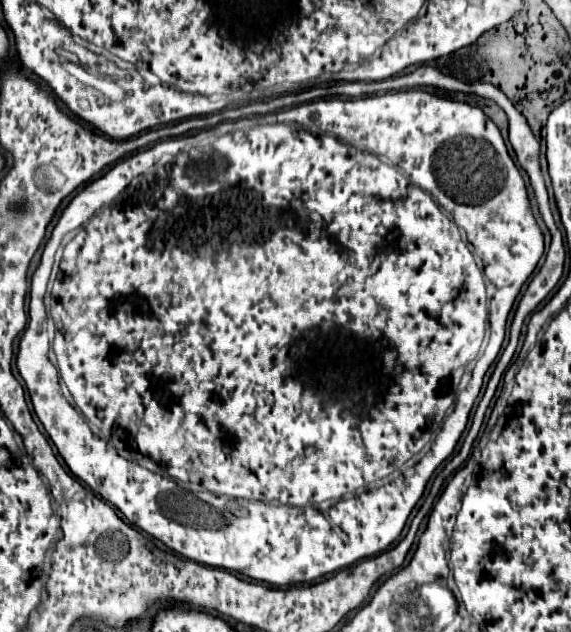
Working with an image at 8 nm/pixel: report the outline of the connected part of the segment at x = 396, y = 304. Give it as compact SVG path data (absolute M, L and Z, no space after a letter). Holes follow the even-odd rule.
M416 88L407 91L393 90L385 93L368 95L366 97L359 96L359 98L349 98L349 96L327 96L327 98L315 98L315 100L311 100L311 102L303 102L303 106L283 109L283 112L268 113L266 115L256 116L255 118L244 118L233 122L227 121L214 128L201 130L193 135L184 135L176 137L175 139L170 138L157 142L153 147L143 150L143 152L139 152L139 154L121 160L121 162L115 164L107 174L103 174L101 178L89 182L89 184L87 184L87 186L85 186L85 188L83 188L83 190L67 204L67 208L63 210L63 214L61 214L61 218L59 218L59 222L57 222L57 226L53 228L53 234L51 234L49 242L45 244L41 256L41 264L39 264L39 268L35 270L31 280L29 324L27 324L27 328L25 328L23 334L21 334L19 350L17 350L17 370L19 370L21 378L25 380L25 386L27 386L27 390L29 390L29 396L31 396L31 402L33 402L33 408L35 408L35 414L37 414L37 418L43 422L43 426L45 426L49 438L51 438L53 444L57 446L57 450L59 450L59 454L63 456L63 460L65 460L65 464L69 466L69 470L71 470L81 482L85 482L85 484L91 490L99 494L103 500L111 502L111 504L113 504L113 506L115 506L115 508L117 508L117 510L119 510L133 526L141 528L141 530L147 532L149 536L161 540L167 548L175 550L175 552L181 554L183 558L195 560L195 562L199 562L199 564L213 566L213 568L223 568L223 570L231 570L231 572L241 572L241 574L245 574L245 576L249 576L249 578L253 578L253 580L267 582L267 584L279 586L279 588L281 588L281 586L291 586L291 584L303 584L303 582L319 580L319 578L323 578L323 576L327 576L327 574L333 574L333 572L337 572L337 570L341 570L341 568L347 568L347 566L351 566L351 564L355 564L355 562L359 562L359 560L363 560L363 558L369 558L369 556L375 556L375 554L379 554L379 552L385 552L397 538L398 542L406 536L413 518L419 511L413 510L413 508L420 509L423 505L430 492L433 481L437 476L436 473L441 472L444 468L442 467L441 462L445 465L452 459L449 458L449 456L453 457L456 455L462 447L464 438L472 424L477 406L486 390L489 378L491 377L503 350L509 342L509 328L513 316L515 315L515 310L517 310L517 306L523 293L525 293L525 290L527 289L531 278L537 274L541 269L541 266L543 266L551 243L551 234L539 213L534 191L530 185L526 172L522 168L520 168L519 172L519 168L513 164L513 160L511 160L509 153L515 152L509 140L503 140L503 136L501 136L501 132L499 132L499 128L495 126L493 120L491 120L491 126L487 126L487 116L483 114L481 108L469 106L469 104L465 104L465 102L453 102L453 100L447 100L447 98L439 98L439 96L435 94L429 94L429 92ZM462 228L465 228L469 240L462 239L464 230ZM49 338L50 348L53 349L56 356L56 365L49 362L49 358L47 358L47 352L49 352ZM103 438L105 438L109 444L119 446L119 448L123 446L121 440L129 440L129 449L128 451L127 449L124 449L126 453L119 452L119 448L113 450Z

